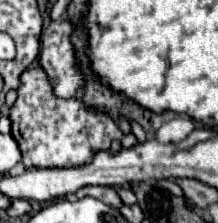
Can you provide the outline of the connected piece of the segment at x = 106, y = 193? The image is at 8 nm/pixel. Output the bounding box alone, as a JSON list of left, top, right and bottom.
[76,187,122,207]

